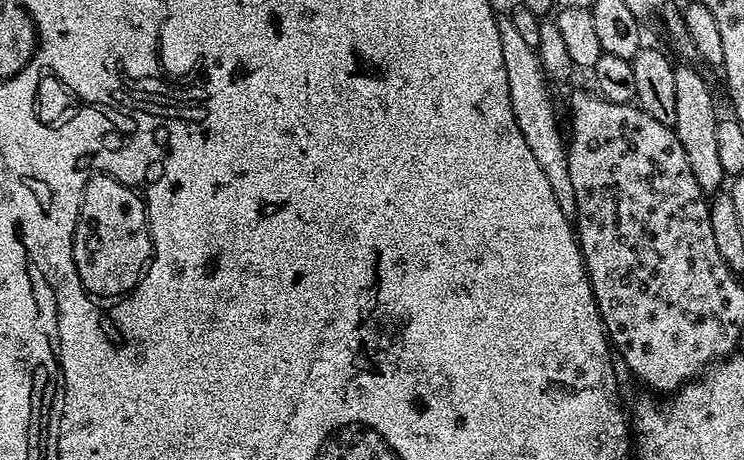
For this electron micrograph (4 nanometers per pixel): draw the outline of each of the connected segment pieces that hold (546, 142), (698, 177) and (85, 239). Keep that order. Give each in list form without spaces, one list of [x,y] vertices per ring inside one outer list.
[[[511,18],[498,19],[498,38],[502,38],[502,62],[506,65],[506,82],[510,82],[510,106],[514,110],[518,130],[522,130],[526,146],[530,146],[530,154],[534,154],[538,166],[542,166],[542,174],[546,174],[546,179],[550,181],[550,190],[554,190],[558,210],[562,210],[562,214],[569,218],[575,217],[576,199],[574,185],[570,182],[566,136],[562,128],[560,132],[560,124],[556,121],[556,108],[552,105],[551,94],[548,93],[550,81],[540,64],[539,51],[523,40]]]
[[[677,63],[674,67],[674,131],[682,150],[686,150],[686,159],[690,161],[690,171],[698,186],[706,194],[716,194],[725,187],[726,177],[722,170],[722,161],[718,158],[718,115],[716,104],[712,101],[712,90],[696,68],[688,64]]]
[[[88,168],[88,176],[84,176],[84,188],[80,188],[80,204],[76,204],[80,211],[80,223],[74,230],[73,245],[78,246],[78,259],[74,262],[76,280],[80,280],[80,292],[88,296],[88,304],[96,304],[96,308],[116,308],[120,300],[128,300],[144,280],[148,280],[148,272],[152,272],[152,264],[156,264],[156,232],[152,232],[152,208],[148,208],[148,192],[140,188],[140,184],[128,184],[128,180],[120,180],[116,172],[108,172],[108,168]]]

